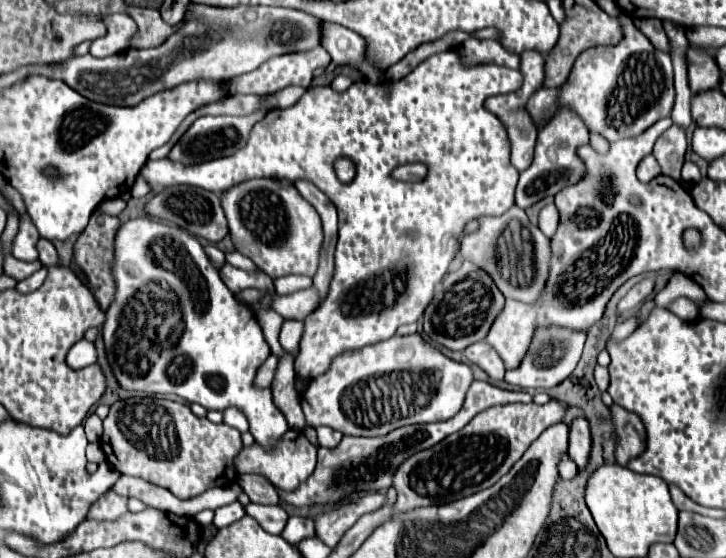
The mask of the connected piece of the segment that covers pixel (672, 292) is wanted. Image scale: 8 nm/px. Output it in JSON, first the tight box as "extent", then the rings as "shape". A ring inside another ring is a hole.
{"extent":[655,272,706,309],"shape":[[[675,272],[669,283],[665,285],[665,289],[655,295],[655,307],[667,309],[679,297],[687,297],[693,301],[706,299],[702,287],[691,277]]]}

